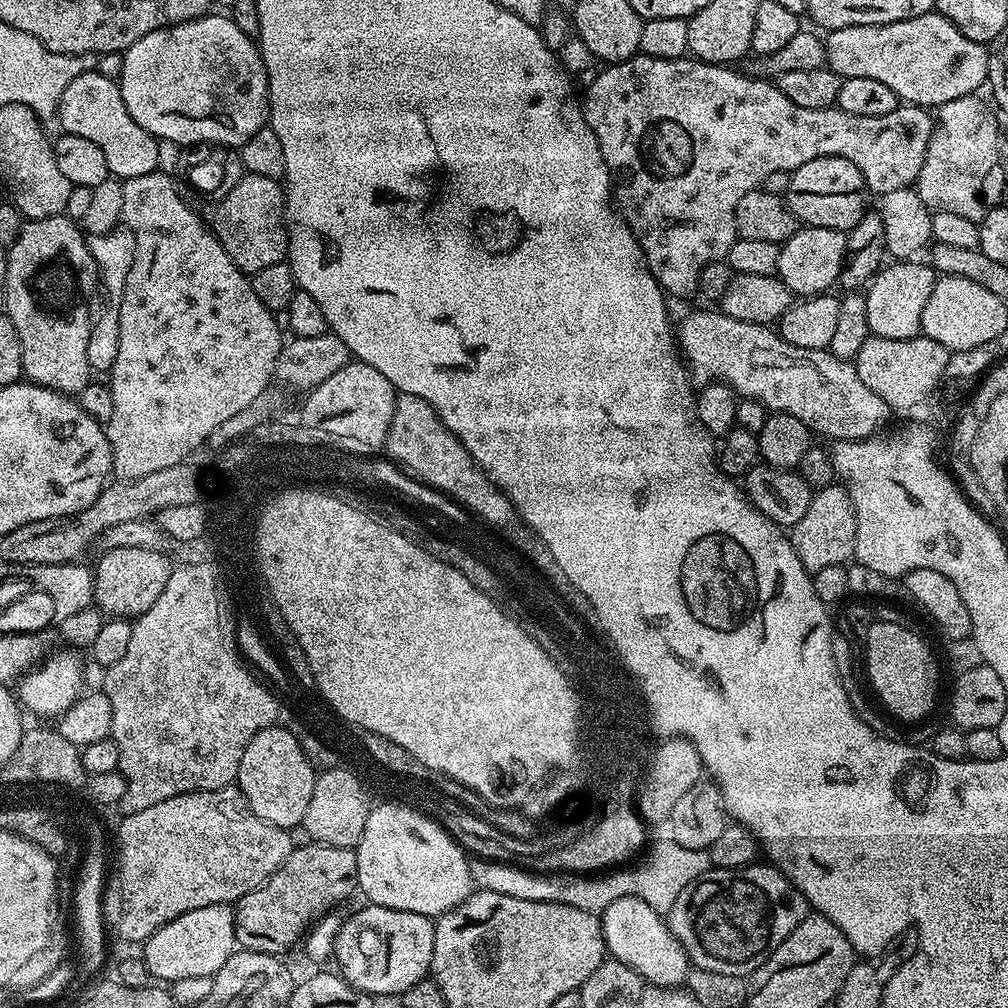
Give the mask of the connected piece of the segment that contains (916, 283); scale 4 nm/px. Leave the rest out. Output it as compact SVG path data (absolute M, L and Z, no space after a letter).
M919 259L888 262L872 277L863 293L866 302L866 322L869 333L882 338L914 338L921 335L922 310L934 290L938 273L931 263L919 264Z

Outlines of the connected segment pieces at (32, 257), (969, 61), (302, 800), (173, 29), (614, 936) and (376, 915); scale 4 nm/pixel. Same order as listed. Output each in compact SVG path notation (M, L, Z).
M66 215L56 217L42 218L41 220L28 220L24 227L20 229L20 236L6 252L8 265L6 266L6 282L2 286L4 292L3 311L14 322L14 330L18 330L18 342L22 342L22 370L24 371L23 379L33 384L40 384L44 388L49 388L55 392L65 394L79 394L82 389L90 382L90 369L88 367L86 348L89 345L90 332L94 319L94 309L92 310L92 299L96 296L96 288L101 287L100 271L91 252L88 249L88 241L81 225Z
M933 10L902 22L831 29L826 36L826 64L842 78L874 78L877 82L886 82L886 86L890 86L901 101L936 110L941 104L979 93L980 87L985 87L988 79L988 48L966 38L966 34L962 34L954 22Z
M273 726L250 738L250 746L246 746L246 754L242 754L235 783L258 818L279 828L296 830L306 818L306 806L310 806L310 794L314 794L317 775L317 769L312 768L306 754L302 754L294 732L285 726Z
M209 14L200 16L196 20L187 20L181 24L171 24L168 28L154 30L142 38L138 38L138 42L134 42L129 48L125 48L122 53L122 59L124 61L120 64L120 76L118 75L122 102L126 102L126 110L130 110L130 118L134 118L134 122L138 122L138 126L145 128L151 136L156 137L157 141L169 139L170 142L181 146L190 144L239 146L247 142L254 134L258 134L258 130L262 130L269 123L268 75L266 74L264 59L260 53L257 41L253 37L251 40L228 16Z
M627 896L618 902L610 902L610 906L606 906L602 914L600 925L604 931L604 946L607 955L611 959L630 966L630 970L637 972L649 985L658 988L679 988L685 983L683 980L687 978L688 968L690 969L686 950L668 928L667 919L661 913L650 910L650 906L642 902L642 898Z
M374 903L367 907L358 909L349 920L341 923L334 953L335 967L346 982L373 998L399 997L429 975L436 925L422 914L390 910Z

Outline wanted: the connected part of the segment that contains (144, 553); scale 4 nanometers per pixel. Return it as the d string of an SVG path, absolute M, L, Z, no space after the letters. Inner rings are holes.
M109 548L103 553L104 557L94 565L95 580L93 582L94 604L101 613L107 614L112 618L135 618L150 610L162 594L166 586L166 578L170 578L174 564L164 557L163 551L151 552L145 548Z

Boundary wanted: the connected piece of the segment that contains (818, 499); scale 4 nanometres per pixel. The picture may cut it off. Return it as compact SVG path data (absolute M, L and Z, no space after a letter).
M834 482L825 488L815 489L812 493L812 501L806 509L806 514L798 518L798 522L791 525L790 539L802 566L806 566L808 572L817 572L825 566L847 565L856 554L856 512L852 508L852 499L843 483Z

